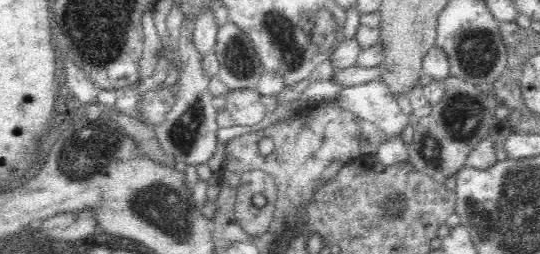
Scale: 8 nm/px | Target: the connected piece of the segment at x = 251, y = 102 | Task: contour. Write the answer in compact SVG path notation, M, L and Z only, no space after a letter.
M253 88L231 90L226 93L225 98L225 108L236 125L255 125L266 113L260 93Z

